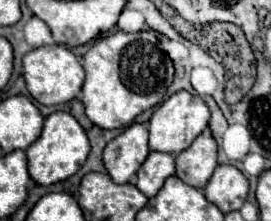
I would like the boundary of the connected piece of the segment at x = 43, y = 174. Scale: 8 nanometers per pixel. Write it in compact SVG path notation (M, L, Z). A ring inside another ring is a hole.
M53 112L49 118L45 118L41 136L27 148L29 174L37 184L43 186L61 182L73 176L85 164L87 154L89 154L89 140L79 122L69 112Z

